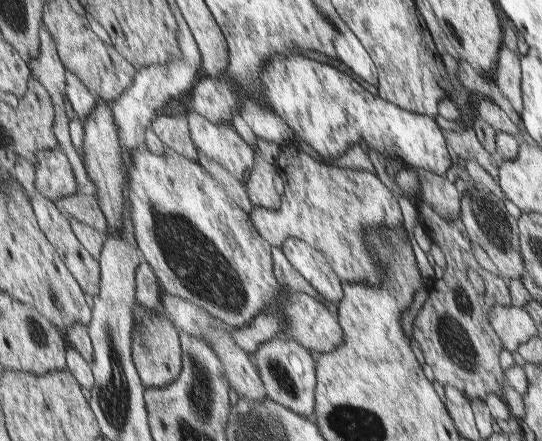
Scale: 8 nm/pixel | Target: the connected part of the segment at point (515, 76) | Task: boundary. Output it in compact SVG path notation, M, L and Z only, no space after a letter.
M506 46L500 50L499 66L496 67L494 81L498 91L508 99L513 109L522 115L524 107L521 91L521 63L518 55Z

